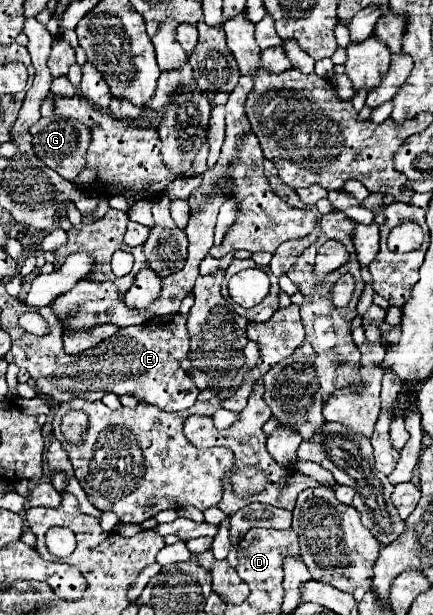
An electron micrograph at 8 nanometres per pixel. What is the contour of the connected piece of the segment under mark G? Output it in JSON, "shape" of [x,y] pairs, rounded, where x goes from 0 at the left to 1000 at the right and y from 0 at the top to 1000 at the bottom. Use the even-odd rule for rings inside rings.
{"shape":[[[120,189],[120,192],[92,192],[83,202],[69,205],[65,215],[74,218],[79,250],[111,273],[129,276],[152,293],[166,293],[166,289],[176,289],[189,280],[189,270],[199,267],[199,244],[203,244],[203,234],[212,228],[212,218],[208,218],[208,208],[203,205],[194,205],[180,195]]]}

